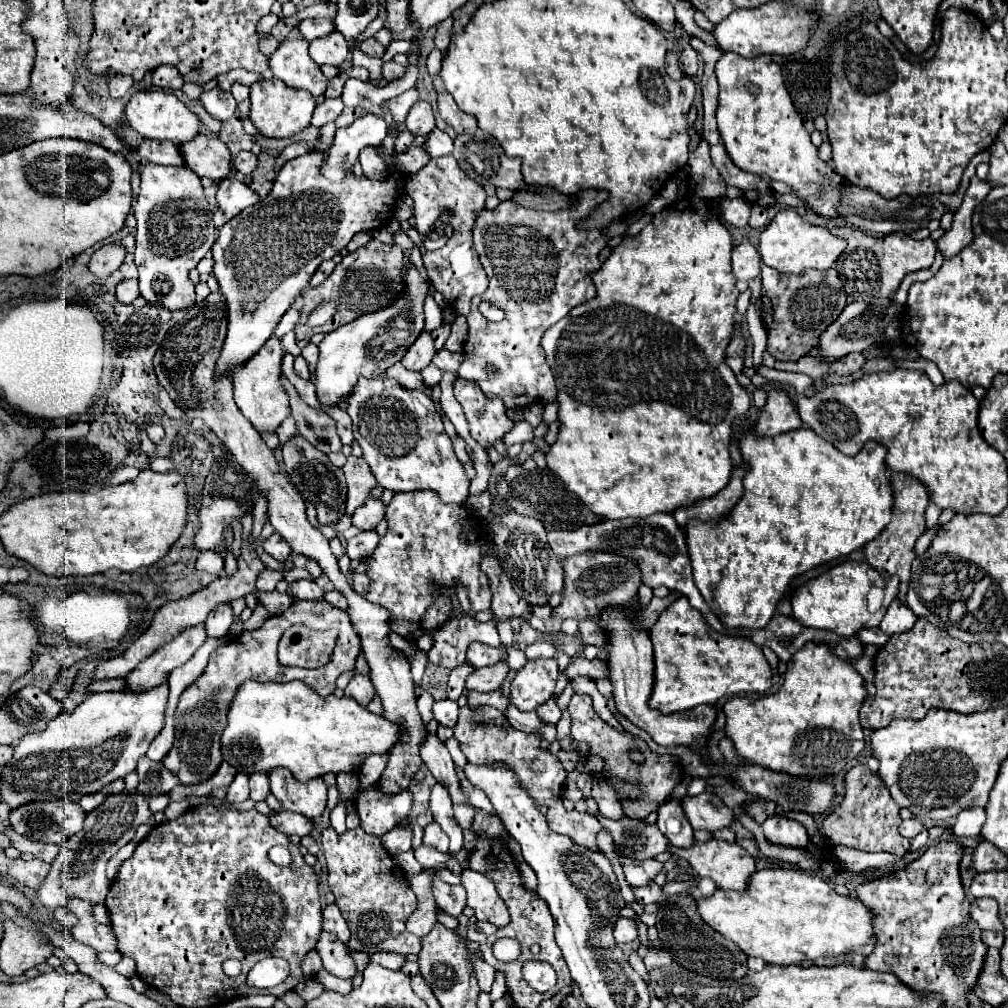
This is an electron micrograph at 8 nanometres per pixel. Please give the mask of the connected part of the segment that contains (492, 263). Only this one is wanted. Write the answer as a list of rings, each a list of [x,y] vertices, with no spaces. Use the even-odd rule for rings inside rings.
[[[576,192],[576,202],[572,208],[558,210],[558,212],[542,212],[524,208],[514,202],[500,202],[496,210],[484,210],[474,226],[474,248],[480,254],[480,262],[490,278],[490,286],[484,294],[472,298],[472,310],[468,314],[468,340],[464,344],[464,362],[458,368],[458,376],[478,384],[478,388],[492,400],[502,398],[506,408],[524,408],[532,402],[544,400],[552,402],[558,396],[558,388],[554,382],[554,374],[546,362],[544,350],[540,346],[542,334],[564,318],[572,308],[584,304],[596,296],[596,286],[592,284],[590,274],[600,268],[598,254],[606,248],[608,238],[602,236],[600,230],[580,232],[576,230],[576,222],[586,218],[596,204],[606,200],[606,192]],[[480,302],[494,302],[498,308],[504,310],[504,320],[490,322],[478,310]],[[486,366],[496,366],[498,374],[488,374]]]

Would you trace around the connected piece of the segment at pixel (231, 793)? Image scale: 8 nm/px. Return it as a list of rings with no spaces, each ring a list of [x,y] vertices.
[[[236,774],[234,782],[228,786],[228,796],[226,800],[230,802],[244,802],[248,800],[248,776],[246,774]]]

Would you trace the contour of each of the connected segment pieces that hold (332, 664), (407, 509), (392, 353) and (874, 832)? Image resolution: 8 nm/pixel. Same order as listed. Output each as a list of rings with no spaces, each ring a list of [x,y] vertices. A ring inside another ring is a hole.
[[[326,600],[292,602],[292,606],[286,612],[276,614],[270,620],[266,620],[260,630],[246,632],[212,652],[204,674],[192,686],[188,686],[180,696],[178,708],[174,712],[176,716],[174,718],[174,724],[176,724],[174,746],[162,764],[170,768],[170,772],[184,784],[196,784],[196,782],[208,780],[222,762],[220,736],[226,728],[226,712],[228,712],[230,700],[234,698],[234,692],[238,692],[244,680],[260,680],[260,682],[300,680],[312,690],[316,690],[320,696],[330,696],[336,690],[336,678],[342,672],[354,670],[354,662],[358,654],[360,654],[360,640],[344,610],[328,604]],[[294,624],[304,624],[310,630],[332,630],[332,628],[338,630],[338,640],[330,656],[330,662],[326,666],[316,668],[316,670],[306,670],[306,668],[282,666],[278,662],[278,654],[276,654],[278,640],[282,638],[286,628]]]
[[[416,490],[416,492],[396,492],[392,502],[386,506],[386,536],[380,538],[376,550],[370,558],[364,560],[366,576],[370,578],[370,592],[366,600],[376,602],[392,612],[392,630],[400,634],[406,642],[416,644],[416,630],[422,628],[422,618],[426,610],[442,596],[456,594],[456,584],[460,582],[468,590],[470,606],[474,612],[490,608],[490,582],[482,572],[482,542],[490,538],[486,526],[464,506],[464,504],[446,504],[434,490]]]
[[[404,266],[404,270],[406,270],[404,280],[408,290],[404,296],[400,296],[388,308],[364,314],[354,322],[336,328],[334,332],[326,334],[324,340],[318,344],[320,356],[316,364],[314,384],[322,408],[338,406],[340,400],[346,400],[354,392],[358,378],[384,376],[386,368],[400,362],[402,356],[408,352],[408,348],[424,330],[424,300],[430,284],[420,278],[416,266]]]
[[[856,764],[848,770],[846,776],[844,802],[828,814],[822,824],[822,834],[834,840],[834,844],[852,846],[864,852],[890,852],[896,856],[904,856],[910,850],[910,840],[900,836],[900,822],[900,808],[894,804],[890,792],[886,792],[882,780],[878,780],[878,774],[870,772],[866,764]]]

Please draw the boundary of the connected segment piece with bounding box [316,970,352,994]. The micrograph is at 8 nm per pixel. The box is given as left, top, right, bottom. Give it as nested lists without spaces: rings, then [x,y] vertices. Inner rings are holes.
[[[320,970],[316,974],[316,978],[320,978],[320,982],[326,986],[326,990],[334,990],[334,992],[340,992],[340,994],[348,994],[352,990],[352,982],[350,980],[342,980],[342,978],[330,976],[330,972],[326,972],[326,970]]]

